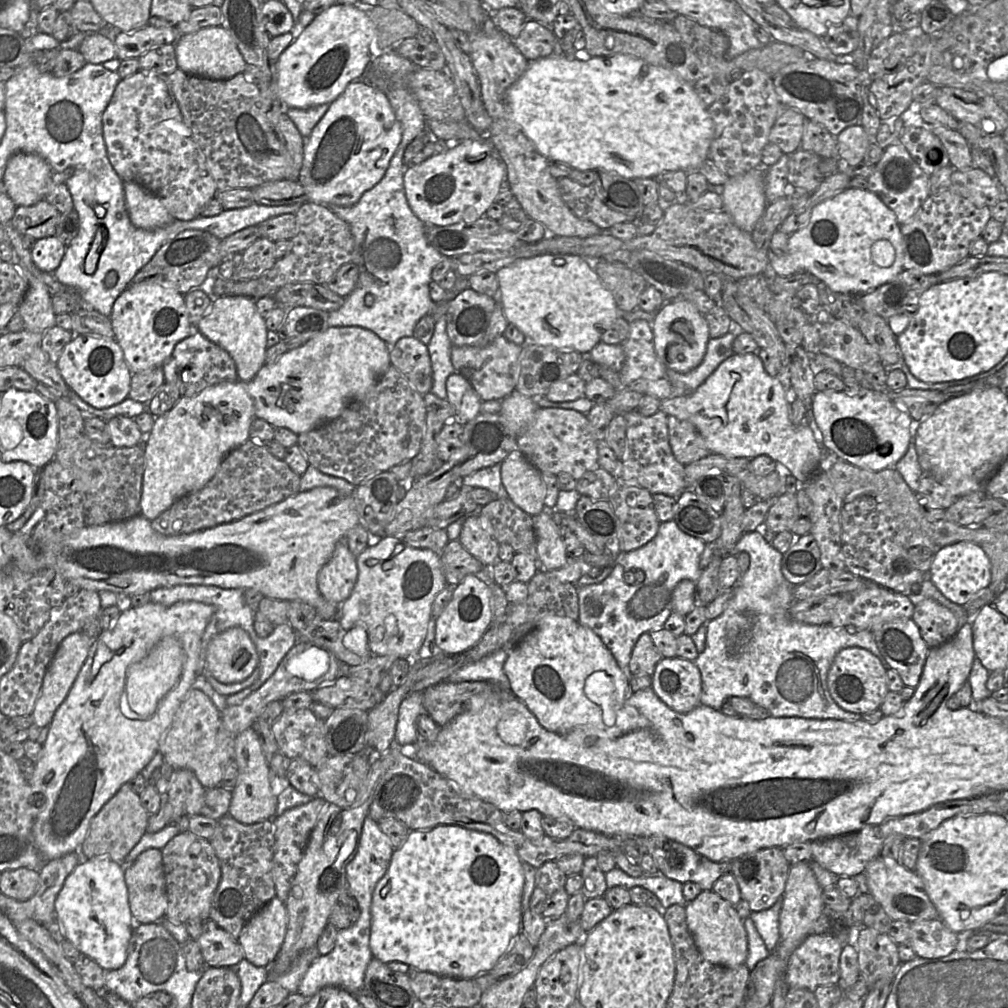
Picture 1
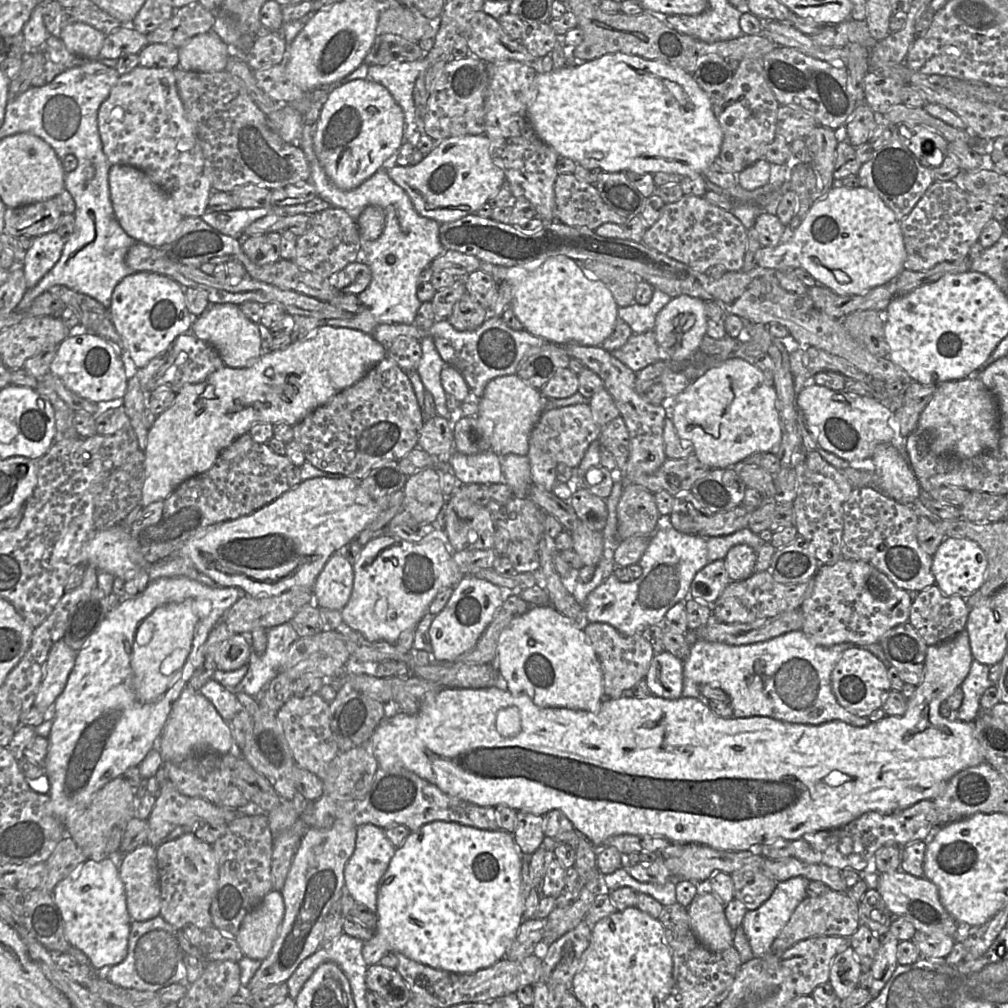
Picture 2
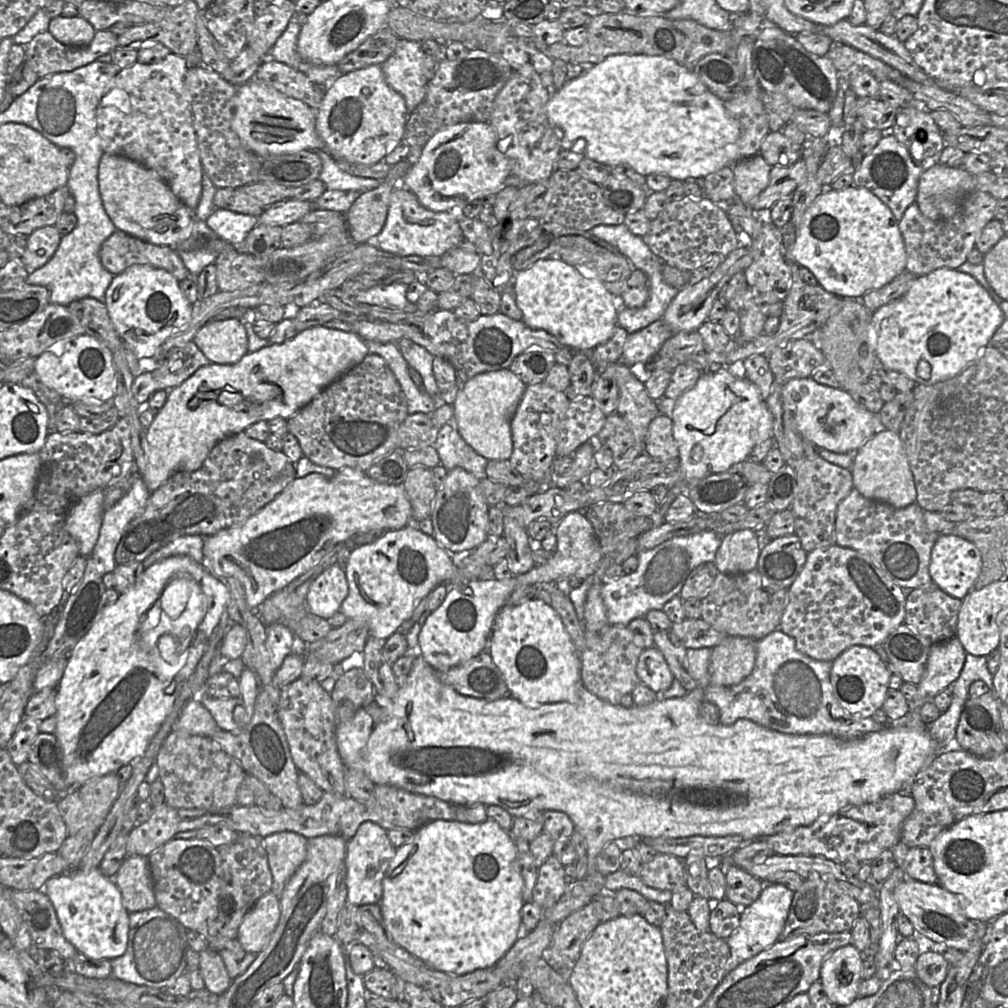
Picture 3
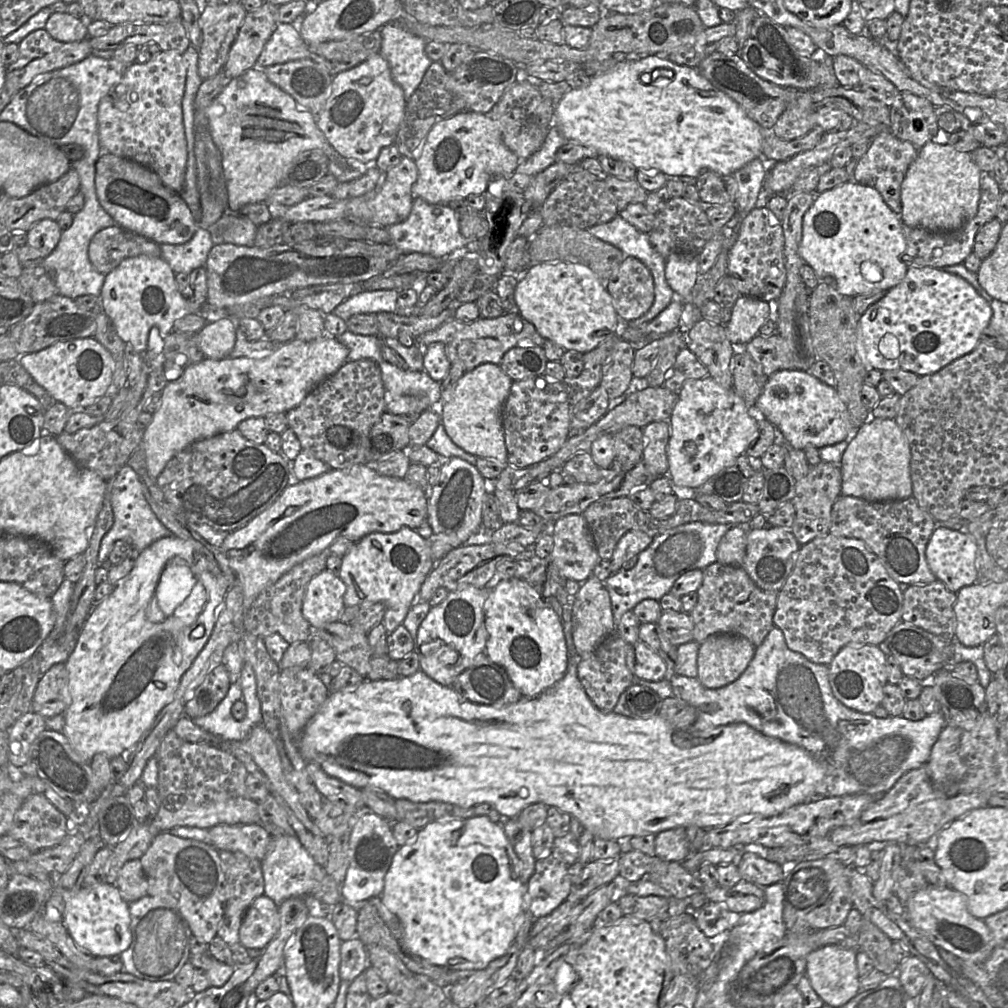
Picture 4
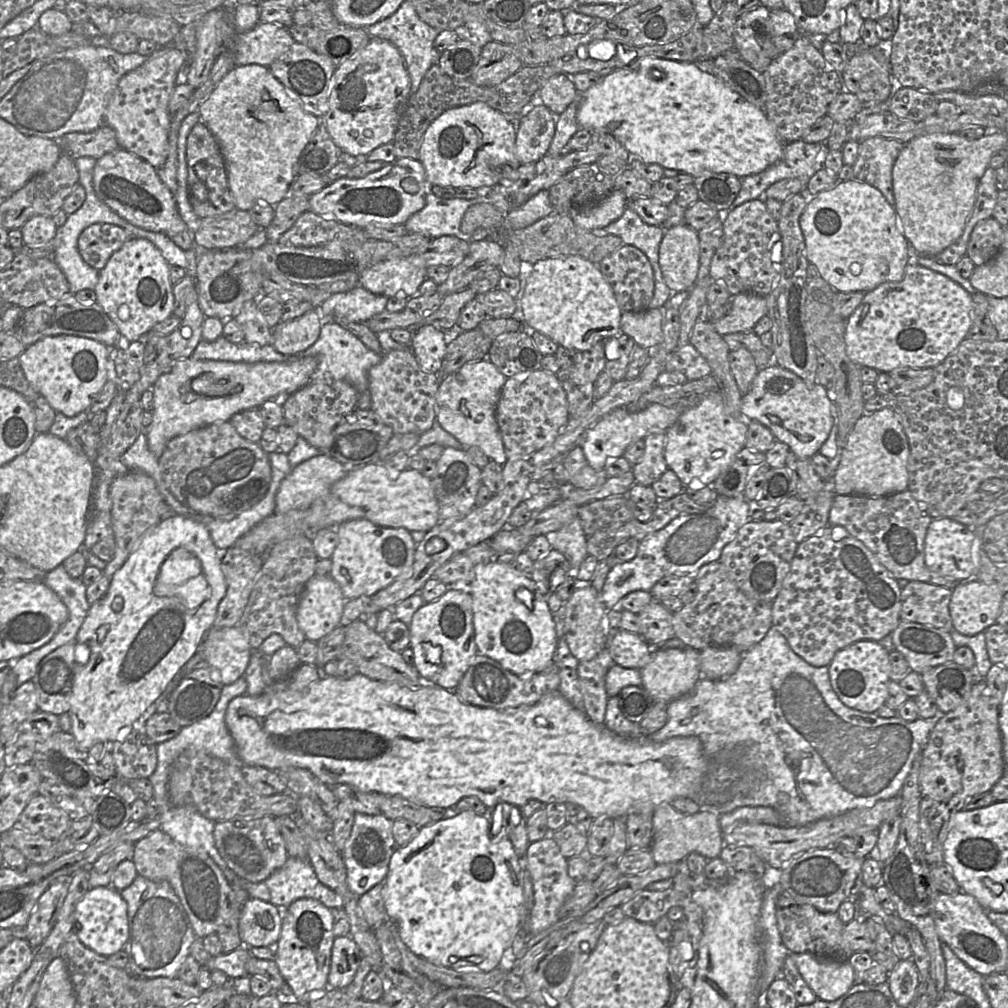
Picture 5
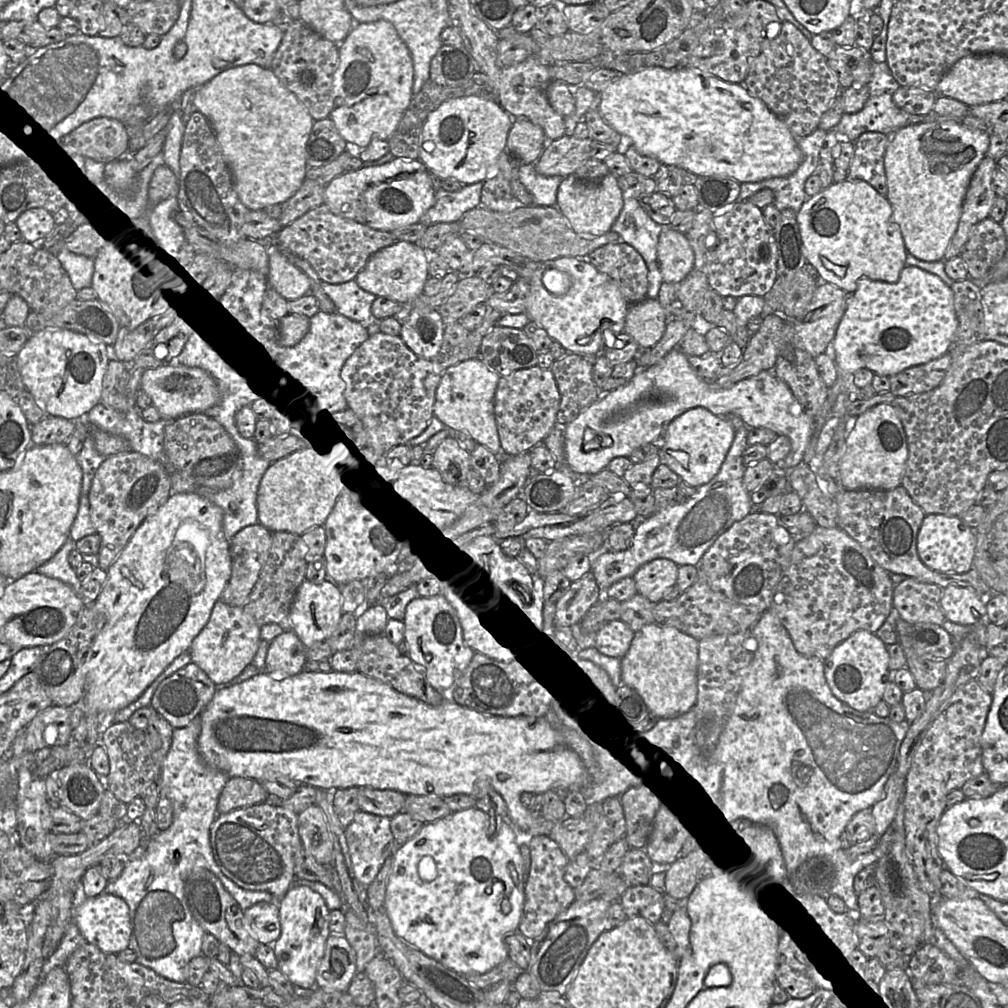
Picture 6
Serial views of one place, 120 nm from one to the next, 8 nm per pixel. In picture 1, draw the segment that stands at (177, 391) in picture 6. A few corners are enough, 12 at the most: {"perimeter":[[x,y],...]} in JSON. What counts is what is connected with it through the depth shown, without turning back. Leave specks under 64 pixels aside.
{"perimeter":[[329,327],[251,381],[180,397],[148,435],[140,515],[202,489],[257,419],[300,434],[391,366]]}

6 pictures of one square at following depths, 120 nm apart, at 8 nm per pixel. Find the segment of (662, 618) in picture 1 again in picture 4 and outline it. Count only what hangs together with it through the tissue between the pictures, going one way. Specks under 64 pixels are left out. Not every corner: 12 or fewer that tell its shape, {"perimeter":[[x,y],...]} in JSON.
{"perimeter":[[689,522],[655,536],[604,582],[613,622],[717,561],[734,525]]}

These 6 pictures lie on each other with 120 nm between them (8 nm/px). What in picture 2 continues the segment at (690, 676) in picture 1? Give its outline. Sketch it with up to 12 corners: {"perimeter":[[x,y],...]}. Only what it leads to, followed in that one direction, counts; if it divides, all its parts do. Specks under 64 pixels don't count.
{"perimeter":[[655,654],[645,676],[651,692],[682,697],[684,663]]}

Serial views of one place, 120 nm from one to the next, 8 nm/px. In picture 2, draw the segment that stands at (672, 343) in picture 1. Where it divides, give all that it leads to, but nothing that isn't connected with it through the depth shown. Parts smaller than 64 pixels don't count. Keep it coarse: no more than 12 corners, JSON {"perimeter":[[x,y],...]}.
{"perimeter":[[672,298],[656,317],[656,342],[688,362],[707,331],[705,301]]}

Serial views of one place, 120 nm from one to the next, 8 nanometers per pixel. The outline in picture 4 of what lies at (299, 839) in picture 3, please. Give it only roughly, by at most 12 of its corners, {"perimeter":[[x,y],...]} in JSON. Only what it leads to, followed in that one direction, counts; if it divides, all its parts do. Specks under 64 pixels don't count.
{"perimeter":[[296,835],[272,836],[264,895],[321,901],[327,873]]}

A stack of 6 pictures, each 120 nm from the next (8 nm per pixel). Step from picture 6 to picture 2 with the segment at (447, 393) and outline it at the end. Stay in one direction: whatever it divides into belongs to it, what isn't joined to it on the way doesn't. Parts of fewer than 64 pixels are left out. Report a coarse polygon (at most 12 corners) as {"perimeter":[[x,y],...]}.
{"perimeter":[[516,373],[478,400],[491,451],[526,456],[544,412],[540,391]]}

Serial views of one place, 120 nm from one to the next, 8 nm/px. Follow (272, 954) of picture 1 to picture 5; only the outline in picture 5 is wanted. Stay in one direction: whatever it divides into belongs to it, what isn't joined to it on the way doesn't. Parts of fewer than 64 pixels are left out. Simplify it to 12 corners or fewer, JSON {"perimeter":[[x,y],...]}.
{"perimeter":[[249,898],[238,924],[243,945],[268,947],[282,928],[281,909]]}

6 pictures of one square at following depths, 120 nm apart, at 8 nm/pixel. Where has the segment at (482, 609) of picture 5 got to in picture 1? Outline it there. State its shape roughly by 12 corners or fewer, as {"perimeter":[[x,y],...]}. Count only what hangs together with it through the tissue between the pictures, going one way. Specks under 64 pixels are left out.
{"perimeter":[[543,618],[508,653],[510,691],[549,731],[649,725],[590,628]]}

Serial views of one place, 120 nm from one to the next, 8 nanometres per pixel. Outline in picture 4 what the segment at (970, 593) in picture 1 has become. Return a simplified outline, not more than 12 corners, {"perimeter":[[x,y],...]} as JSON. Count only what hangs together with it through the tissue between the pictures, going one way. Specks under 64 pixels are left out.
{"perimeter":[[937,525],[926,560],[953,593],[977,583],[977,545]]}

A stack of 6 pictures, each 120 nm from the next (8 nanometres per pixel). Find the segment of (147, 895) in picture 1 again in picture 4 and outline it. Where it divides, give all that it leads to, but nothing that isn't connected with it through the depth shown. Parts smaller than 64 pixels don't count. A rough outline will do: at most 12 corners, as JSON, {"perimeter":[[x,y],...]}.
{"perimeter":[[139,859],[124,864],[115,886],[128,904],[148,894]]}

